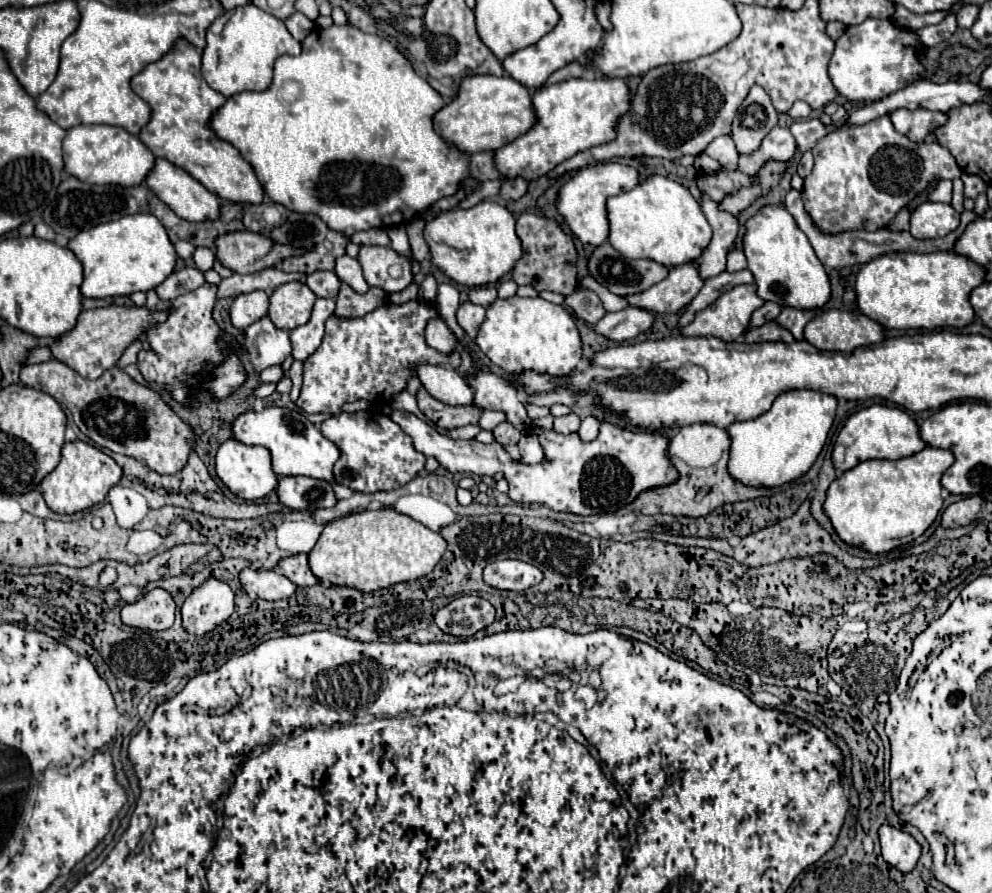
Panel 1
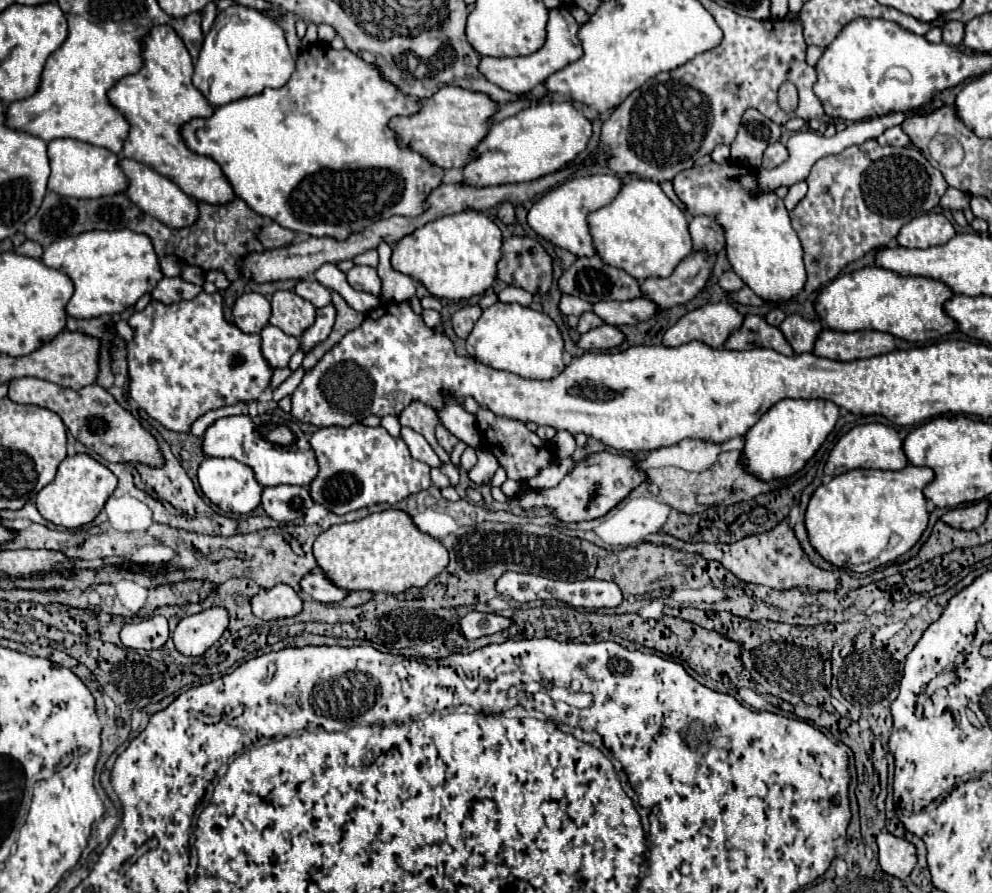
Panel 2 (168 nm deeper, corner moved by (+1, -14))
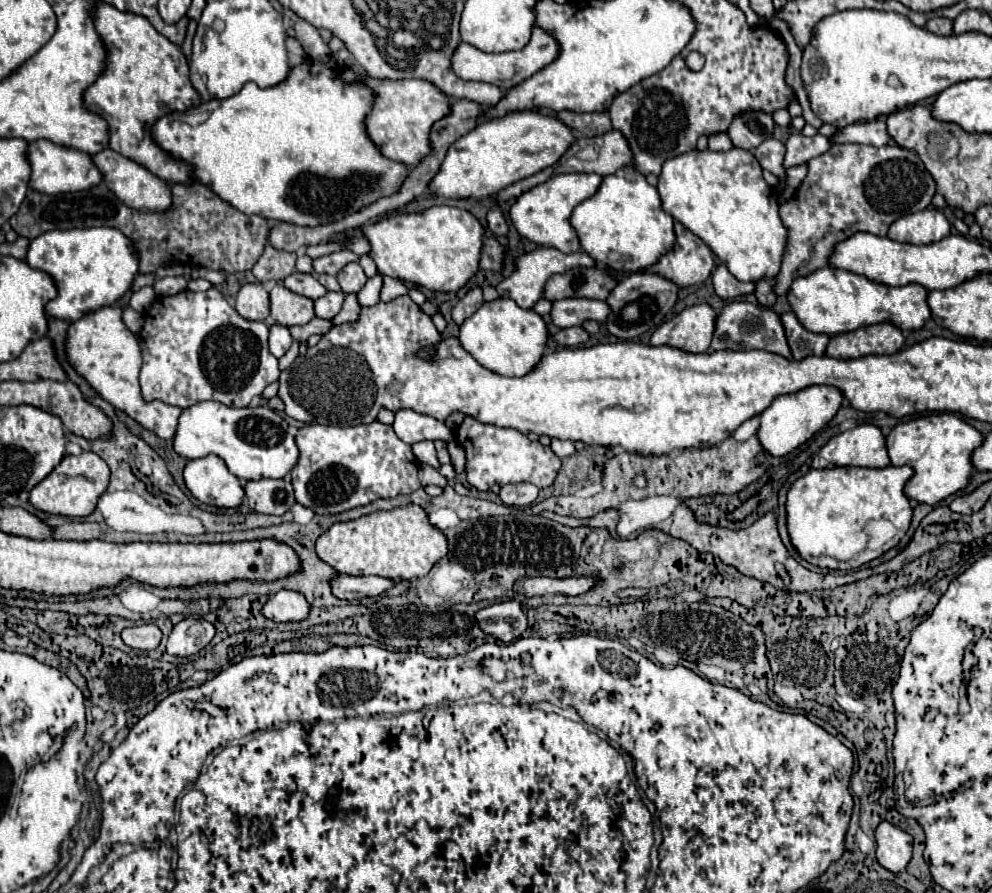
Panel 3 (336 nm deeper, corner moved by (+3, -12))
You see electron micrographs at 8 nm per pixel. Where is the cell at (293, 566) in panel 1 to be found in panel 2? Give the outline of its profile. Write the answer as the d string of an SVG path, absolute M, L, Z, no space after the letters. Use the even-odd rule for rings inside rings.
M321 568L313 570L309 576L305 576L301 580L301 592L317 602L323 602L323 604L337 604L341 602L343 598L349 596L349 590L343 590L339 586L335 586Z

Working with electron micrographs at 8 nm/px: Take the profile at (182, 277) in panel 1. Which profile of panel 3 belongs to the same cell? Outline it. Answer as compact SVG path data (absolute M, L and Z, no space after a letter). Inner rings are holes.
M167 276L167 278L155 280L153 290L155 290L157 296L173 296L173 294L185 292L187 290L187 278L183 278L183 276L177 276L177 278Z

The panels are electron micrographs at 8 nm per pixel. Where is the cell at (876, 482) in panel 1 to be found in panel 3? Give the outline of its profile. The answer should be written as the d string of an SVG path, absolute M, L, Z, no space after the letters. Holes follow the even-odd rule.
M887 466L887 468L825 468L825 470L809 470L803 478L799 478L789 494L787 494L787 530L791 536L793 546L797 552L811 564L819 568L831 568L831 570L857 570L863 564L879 558L887 550L899 544L899 540L909 530L911 518L913 518L913 506L911 500L905 494L905 484L913 478L911 466ZM887 518L897 526L897 536L889 540L879 550L867 550L869 536L865 534L865 524L869 520Z

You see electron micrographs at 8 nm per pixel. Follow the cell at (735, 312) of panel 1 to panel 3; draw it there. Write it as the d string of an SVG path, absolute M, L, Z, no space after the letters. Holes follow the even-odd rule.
M709 304L689 306L653 332L651 346L667 344L687 352L705 352L715 332L715 314L717 310Z

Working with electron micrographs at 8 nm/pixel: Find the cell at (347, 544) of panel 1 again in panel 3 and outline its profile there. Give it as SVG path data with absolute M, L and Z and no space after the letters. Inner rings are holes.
M417 504L399 506L387 512L373 512L351 522L337 522L317 538L317 556L339 574L381 576L413 580L427 576L429 570L447 556L447 538L429 524L427 514Z

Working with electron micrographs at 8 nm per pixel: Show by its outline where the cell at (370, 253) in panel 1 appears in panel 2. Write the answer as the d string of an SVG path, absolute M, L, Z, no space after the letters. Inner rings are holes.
M353 266L347 272L347 282L355 288L355 290L363 290L363 292L371 292L375 296L381 294L381 280L377 276L377 270L371 266Z

